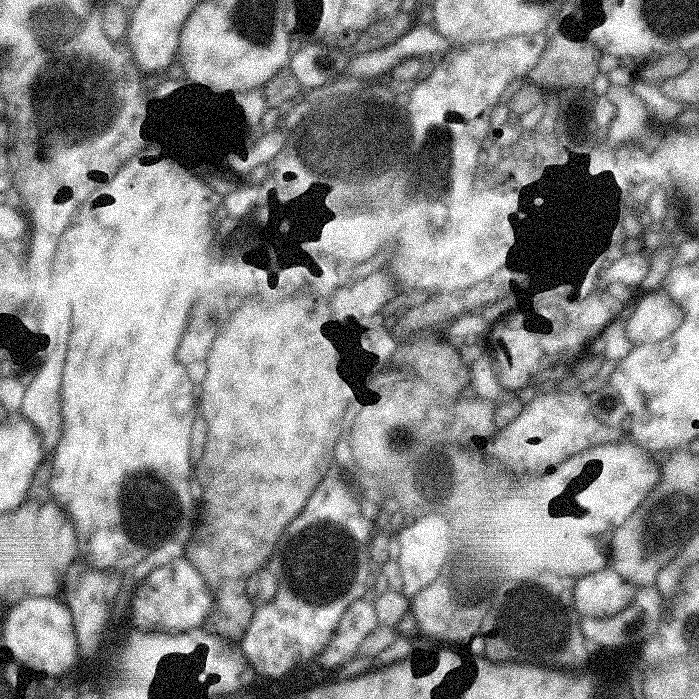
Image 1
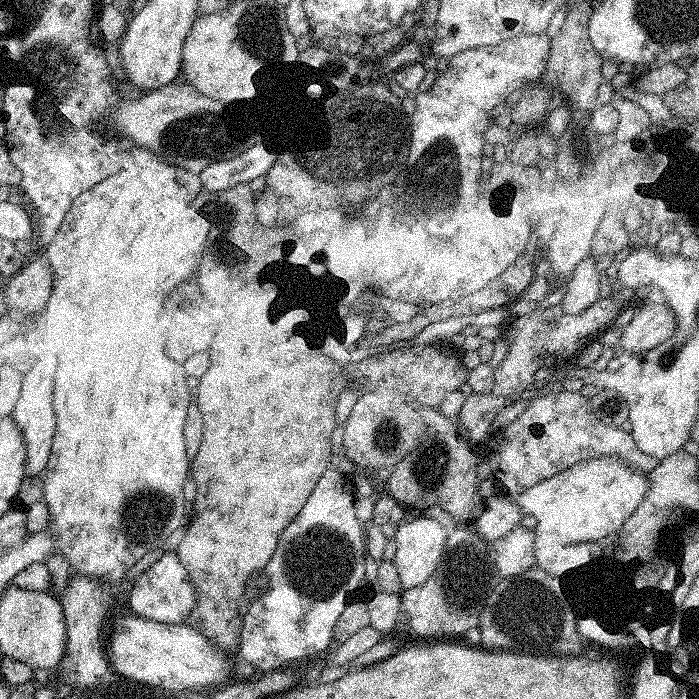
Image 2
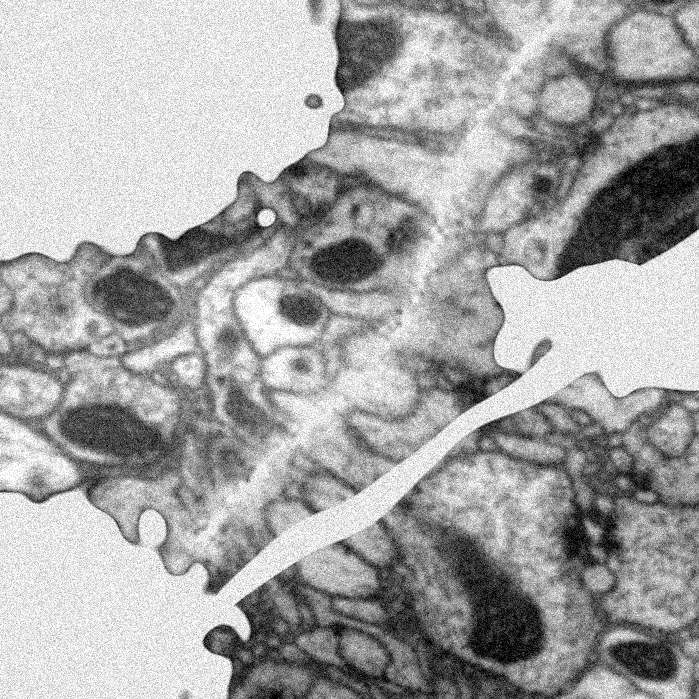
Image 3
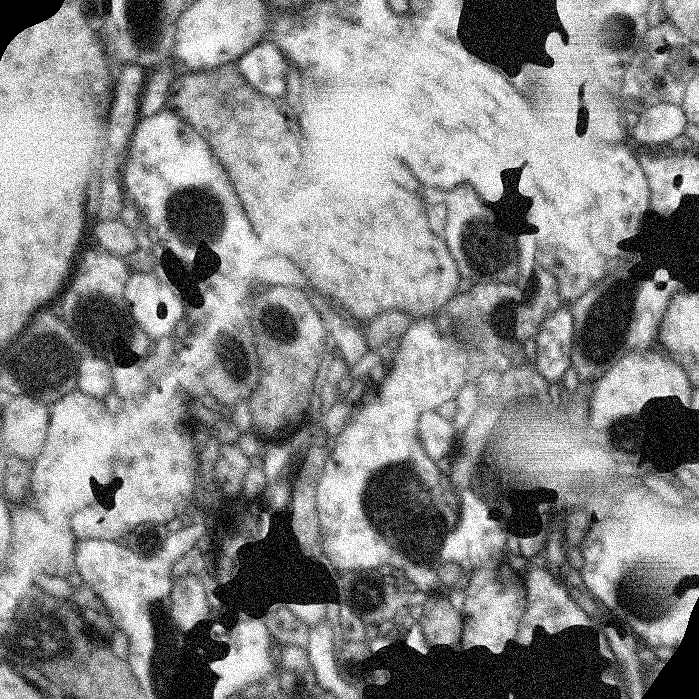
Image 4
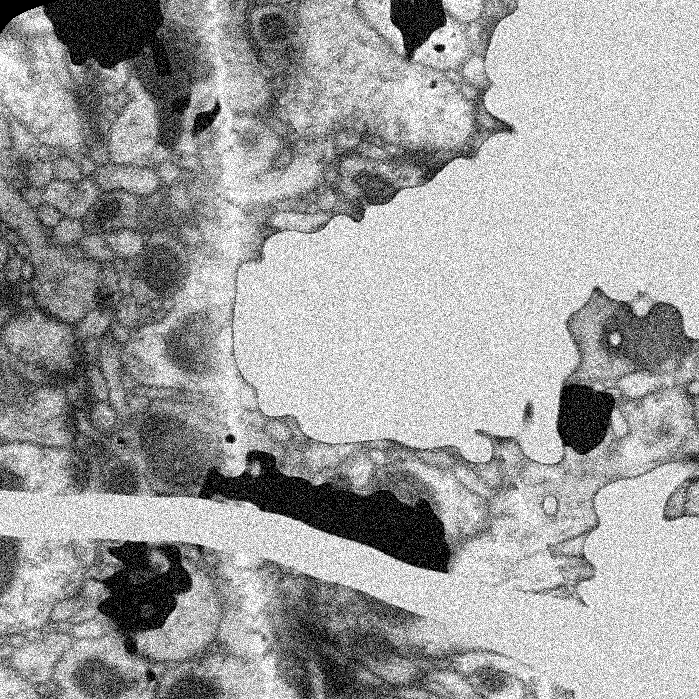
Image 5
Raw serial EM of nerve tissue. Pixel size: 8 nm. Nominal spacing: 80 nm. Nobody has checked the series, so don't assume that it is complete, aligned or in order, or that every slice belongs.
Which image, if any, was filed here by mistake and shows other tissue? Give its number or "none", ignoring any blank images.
3

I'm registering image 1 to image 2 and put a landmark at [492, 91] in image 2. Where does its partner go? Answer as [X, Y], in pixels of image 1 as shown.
[488, 87]

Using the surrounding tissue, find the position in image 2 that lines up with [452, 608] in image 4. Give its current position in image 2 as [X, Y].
[511, 107]

